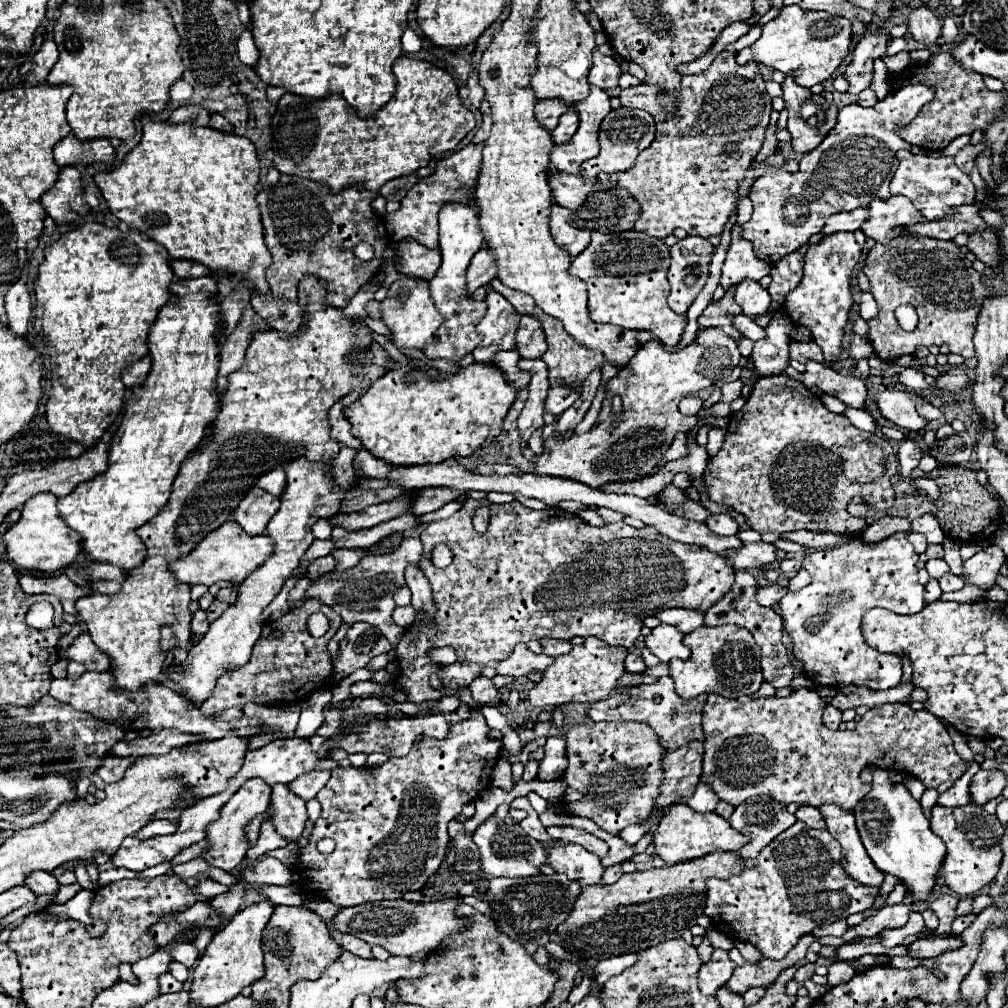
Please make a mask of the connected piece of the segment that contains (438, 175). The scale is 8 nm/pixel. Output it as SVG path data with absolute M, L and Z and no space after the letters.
M466 145L458 153L440 159L432 175L420 179L416 187L412 187L406 197L400 201L400 209L396 213L386 215L386 231L394 241L416 239L426 247L438 245L438 211L446 201L468 201L474 203L474 187L478 179L478 171L482 165L482 145Z

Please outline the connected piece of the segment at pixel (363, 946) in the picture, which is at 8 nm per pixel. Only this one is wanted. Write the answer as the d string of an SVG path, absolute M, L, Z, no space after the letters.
M340 933L338 939L340 939L340 945L342 945L344 951L350 951L350 953L360 955L360 957L372 957L370 945L368 945L366 941L360 941L360 939L352 937L350 933L348 933L348 935L346 935L346 933Z

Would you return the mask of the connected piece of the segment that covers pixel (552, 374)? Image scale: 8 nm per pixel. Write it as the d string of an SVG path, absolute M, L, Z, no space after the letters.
M542 319L542 329L546 333L548 349L542 361L548 365L550 385L584 385L586 377L604 365L602 353L594 353L578 345L568 333L564 333L560 321Z

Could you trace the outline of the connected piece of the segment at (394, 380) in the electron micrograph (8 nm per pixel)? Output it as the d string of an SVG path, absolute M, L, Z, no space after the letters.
M472 363L472 365L468 365L468 367L460 367L450 379L424 379L424 377L422 377L422 371L418 371L418 369L410 369L410 371L392 369L392 371L384 373L382 377L378 377L378 379L370 385L370 389L368 389L360 399L356 399L352 405L348 405L348 407L344 409L344 415L346 415L346 419L348 419L350 425L352 425L352 433L362 441L362 445L364 445L374 457L384 459L386 463L392 463L392 465L404 465L404 467L406 467L406 465L420 465L420 463L442 463L442 461L446 461L446 459L450 459L450 457L468 457L468 455L472 455L474 451L478 451L480 447L488 445L494 437L500 435L500 431L502 431L502 421L504 421L510 405L514 403L514 399L516 399L516 387L512 387L512 385L504 379L504 373L502 373L496 365Z

